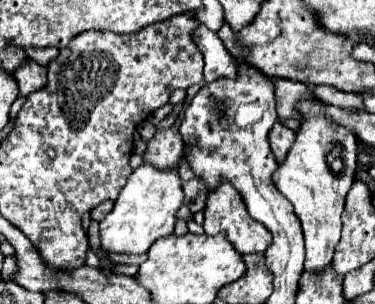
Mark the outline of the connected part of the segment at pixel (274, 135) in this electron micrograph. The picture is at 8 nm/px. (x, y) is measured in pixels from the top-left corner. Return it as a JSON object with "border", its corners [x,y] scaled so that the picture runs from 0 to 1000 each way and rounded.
{"border":[[[733,405],[728,424],[717,431],[717,470],[723,470],[723,497],[733,510],[733,530],[749,536],[755,510],[765,503],[765,484],[776,484],[776,457],[787,451],[787,431],[765,424],[749,405]]]}

